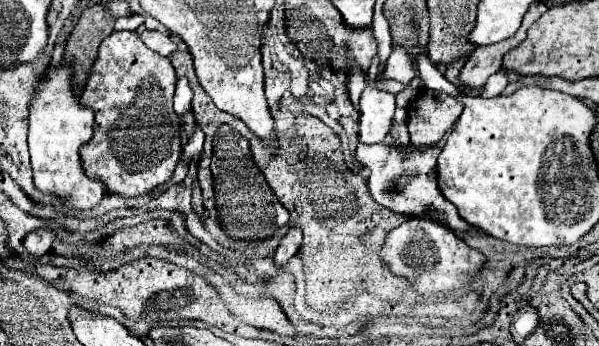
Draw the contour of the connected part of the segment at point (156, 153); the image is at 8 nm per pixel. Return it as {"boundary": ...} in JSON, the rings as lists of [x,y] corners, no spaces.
{"boundary":[[[113,32],[109,38],[105,38],[105,40],[101,42],[101,46],[99,46],[99,58],[95,60],[95,64],[93,64],[93,68],[91,68],[91,74],[89,74],[89,80],[87,80],[87,84],[85,84],[85,90],[83,90],[83,94],[81,94],[81,104],[93,108],[95,120],[101,120],[101,124],[105,124],[107,128],[103,128],[101,124],[95,126],[95,136],[93,136],[93,140],[91,140],[87,146],[83,146],[83,150],[81,150],[81,160],[83,160],[85,172],[87,172],[89,176],[97,176],[97,178],[105,184],[105,190],[115,192],[115,194],[121,194],[121,196],[127,196],[127,198],[143,196],[143,194],[149,194],[155,186],[163,184],[165,180],[169,180],[169,178],[173,176],[173,170],[175,170],[175,166],[177,166],[177,162],[179,162],[179,158],[181,158],[179,116],[173,112],[175,82],[177,82],[177,76],[175,76],[175,68],[171,66],[169,58],[163,57],[145,46],[137,32]]]}

